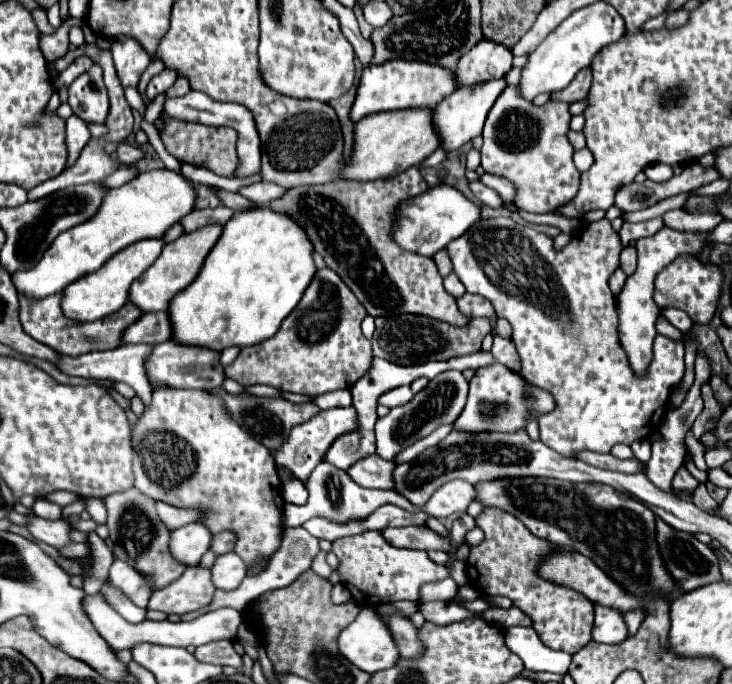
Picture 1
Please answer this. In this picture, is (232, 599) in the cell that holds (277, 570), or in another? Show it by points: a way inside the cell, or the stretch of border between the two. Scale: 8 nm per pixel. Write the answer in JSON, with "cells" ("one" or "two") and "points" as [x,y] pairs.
{"cells":"one","points":[[255,588]]}

